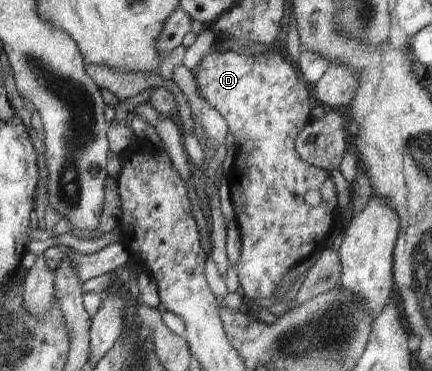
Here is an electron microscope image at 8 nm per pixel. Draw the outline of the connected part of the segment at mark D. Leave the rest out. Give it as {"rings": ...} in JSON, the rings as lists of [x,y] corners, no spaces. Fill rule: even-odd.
{"rings":[[[217,49],[210,52],[199,64],[199,69],[195,71],[196,85],[198,86],[198,96],[204,98],[215,110],[218,110],[227,120],[229,124],[229,130],[231,134],[235,136],[235,142],[239,144],[239,154],[237,154],[237,160],[233,164],[233,170],[237,170],[241,174],[241,178],[247,178],[243,182],[251,182],[251,184],[231,184],[231,200],[232,205],[235,206],[235,219],[238,227],[241,230],[241,238],[243,238],[243,250],[237,264],[238,278],[241,288],[243,288],[243,297],[247,304],[252,304],[254,300],[269,299],[273,296],[275,289],[279,288],[283,276],[287,274],[287,271],[295,266],[299,266],[307,257],[310,257],[313,253],[318,250],[326,248],[325,243],[332,231],[332,228],[337,225],[336,220],[339,215],[338,203],[337,203],[337,191],[335,190],[335,183],[331,178],[331,173],[327,169],[319,168],[318,166],[311,166],[306,162],[303,162],[299,158],[299,154],[296,153],[294,145],[295,136],[303,130],[304,126],[307,126],[313,120],[311,115],[311,104],[309,104],[309,97],[311,96],[311,85],[307,84],[301,76],[301,72],[298,70],[297,65],[290,60],[286,54],[275,54],[271,50],[271,54],[263,56],[247,56],[243,52],[233,52],[232,50],[220,50]],[[307,190],[319,190],[321,196],[323,196],[323,202],[321,206],[313,208],[309,204],[305,204],[303,196]]]}

